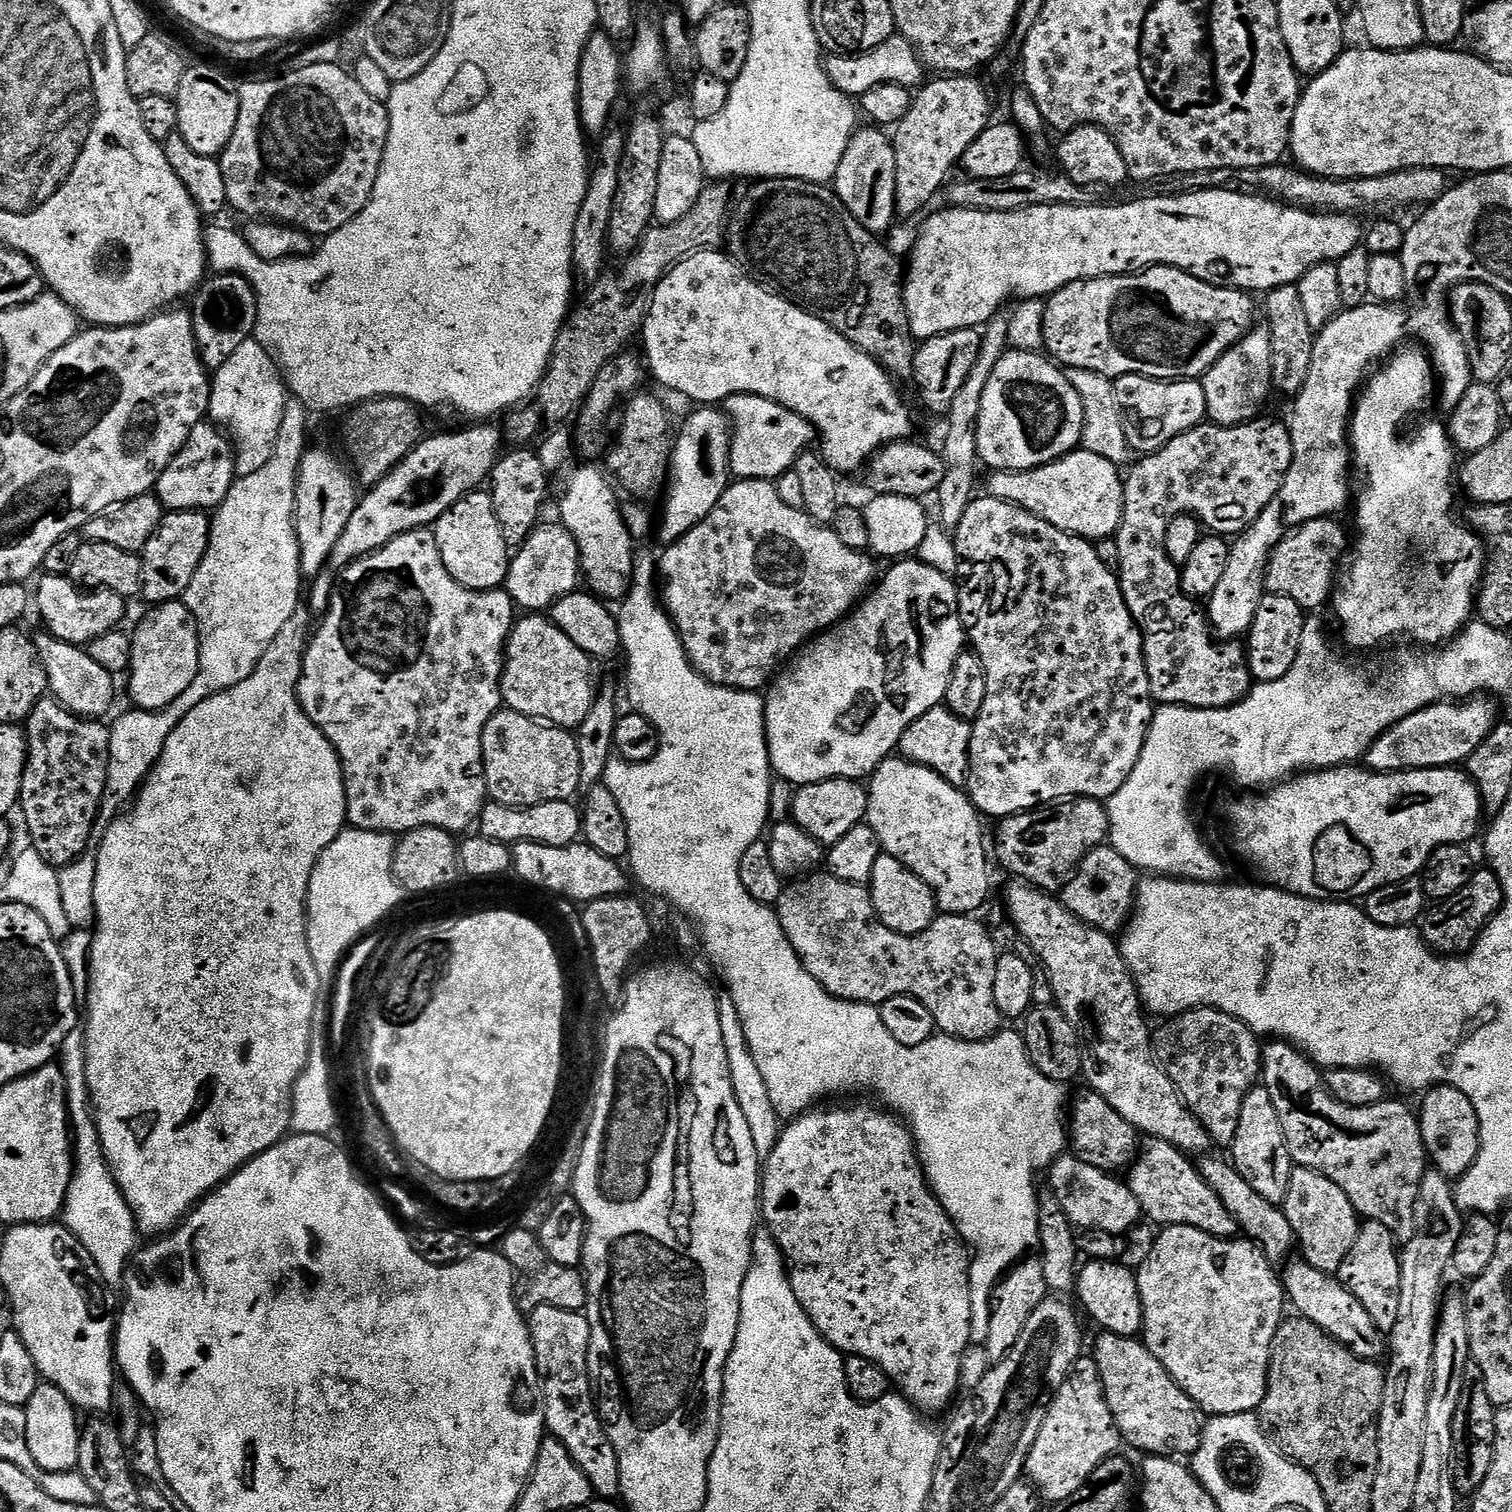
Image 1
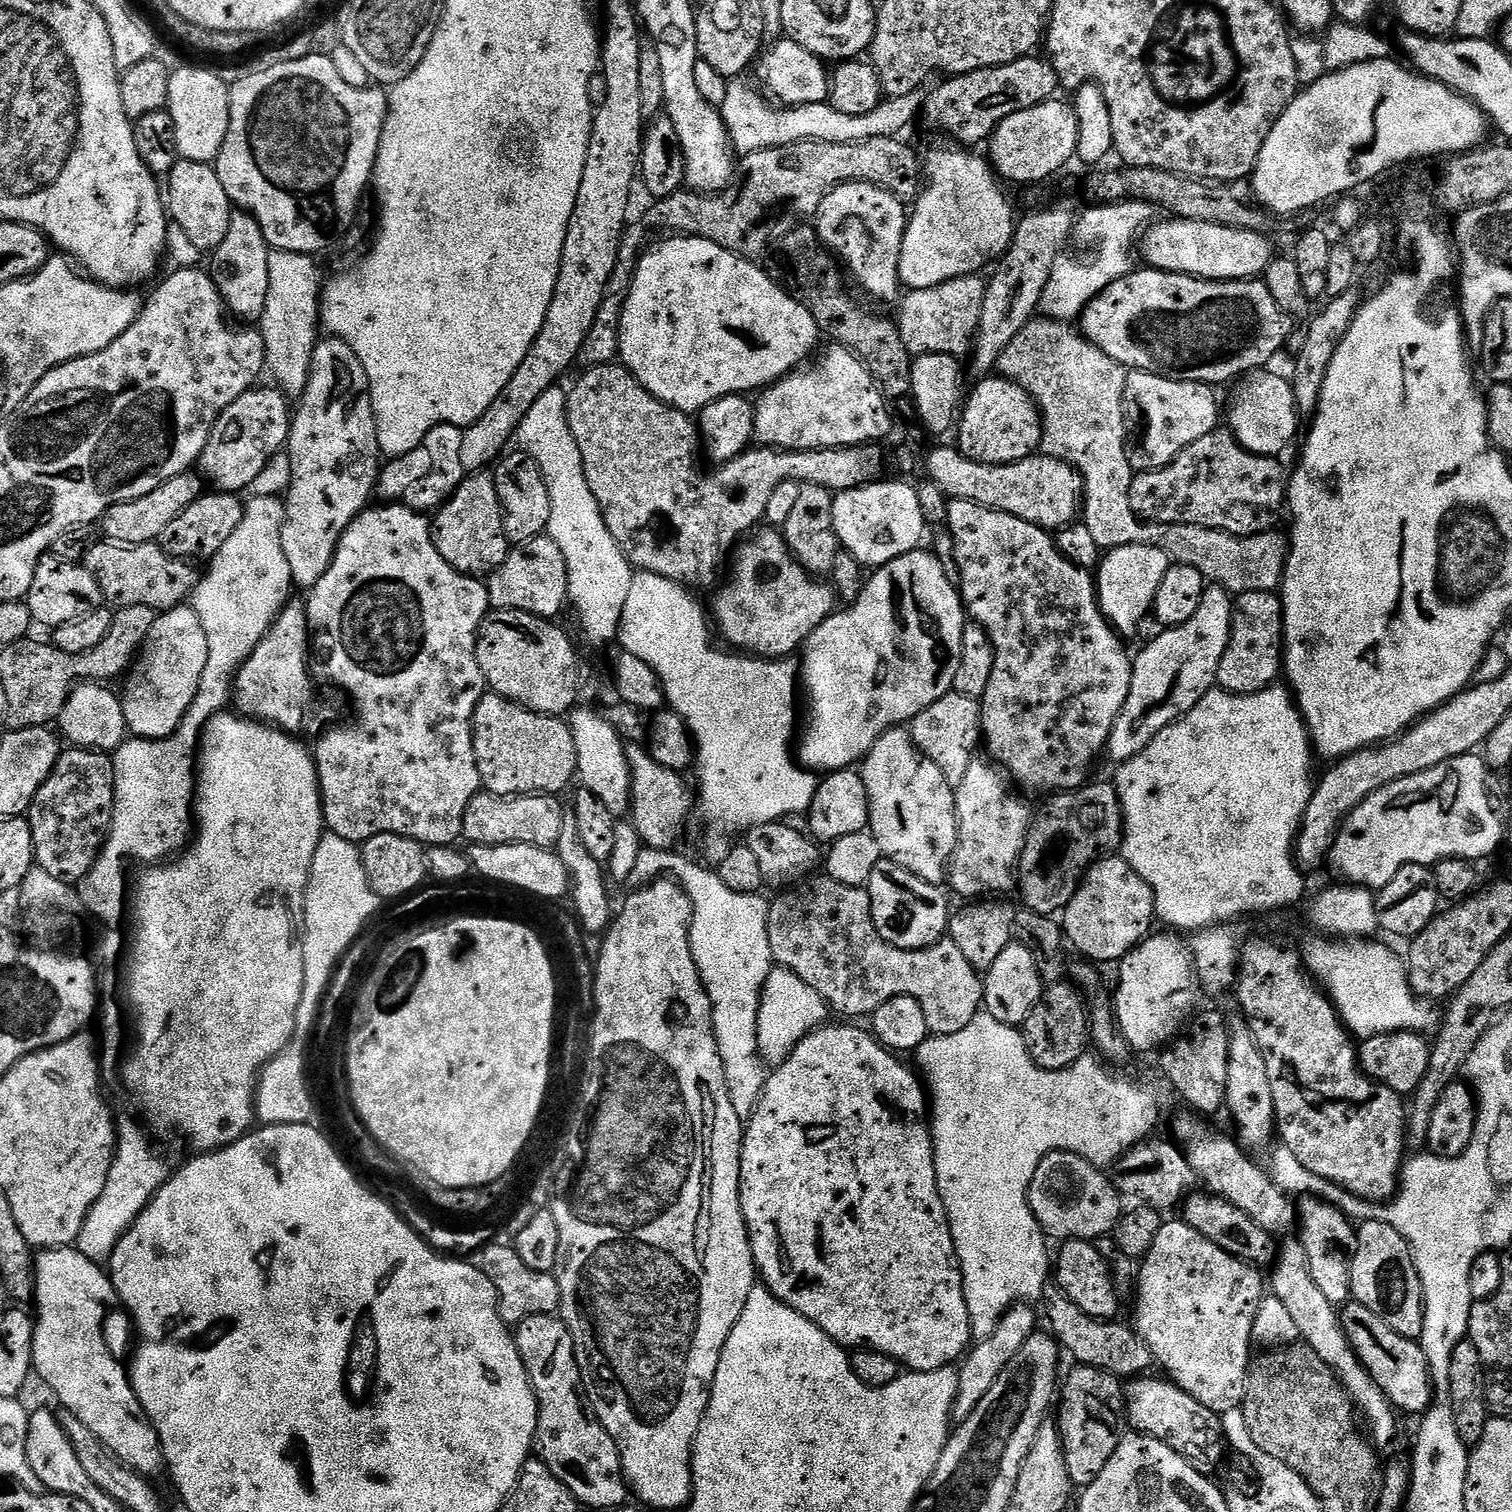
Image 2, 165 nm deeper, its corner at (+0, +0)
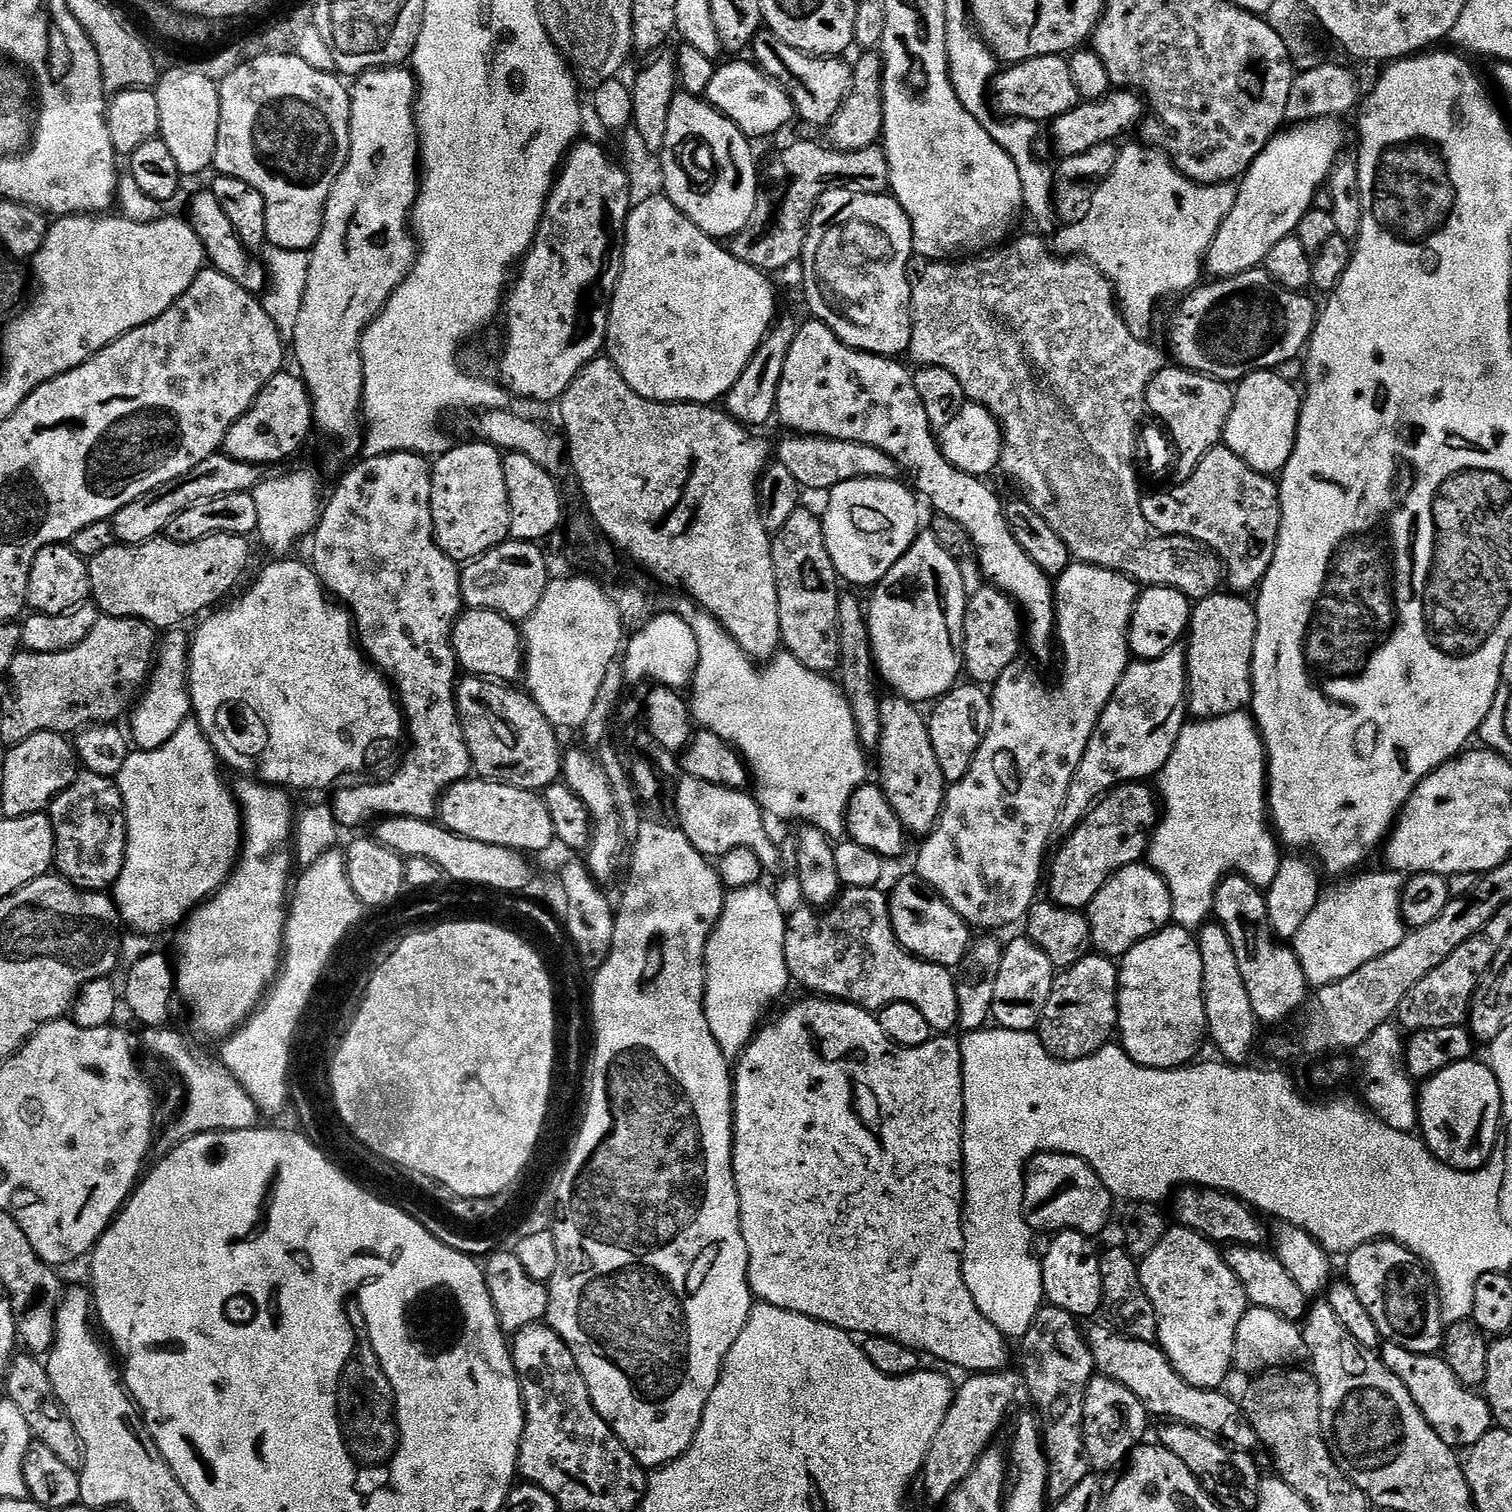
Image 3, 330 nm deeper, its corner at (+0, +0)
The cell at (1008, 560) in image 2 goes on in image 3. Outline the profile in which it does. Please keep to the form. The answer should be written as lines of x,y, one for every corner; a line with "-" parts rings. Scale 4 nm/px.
808,318
805,324
801,323
796,329
796,337
794,342
790,346
790,354
786,354
786,366
782,370
782,382
778,386
778,398
776,399
776,414
775,419
781,420
782,423
788,427
787,431
792,434
799,434
801,436
824,436
828,440
845,440
846,442
858,442
859,444
869,444
870,446
877,448
889,456
896,465
901,469
904,468
908,472
912,472
912,476
916,479
914,488
921,497
925,496
926,499
932,503
932,508
936,511
936,514
943,514
947,519
953,520
958,526
962,526
962,530
968,535
968,539
972,541
972,547
974,549
974,560
980,563
980,572
985,576
987,583
998,589
1000,592
1005,592
1016,605
1017,609
1022,613
1023,619
1026,621
1026,644
1032,647
1032,652
1040,660
1048,660
1054,656
1054,637
1056,634
1056,597
1054,595
1053,581
1045,574
1042,569
1037,566
1031,558
1028,557
1026,552
1022,550
1022,546
1018,546
1018,542
1014,538
1014,534
1008,526
1008,520
1004,517
1004,504
1002,500
999,500
990,489
987,488
985,481
979,476
971,476
966,474
962,470
958,470
954,467
948,459
940,453
940,446
937,437
934,435
934,430
929,426
926,414
922,410
922,402
918,398
918,390
914,390
914,382
912,381
913,373
907,372
906,369
900,365
901,361
896,358
889,358
887,356
872,356
868,352
859,352
856,348
846,346
840,341
835,334
826,327
821,320
815,318

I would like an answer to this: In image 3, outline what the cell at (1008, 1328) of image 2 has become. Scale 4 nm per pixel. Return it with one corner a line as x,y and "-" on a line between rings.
1005,1370
1002,1372
978,1372
967,1377
964,1385
955,1389
950,1410
946,1410
946,1418
942,1426
938,1426
938,1434
930,1442
930,1450
924,1459
924,1467
920,1470
918,1484
924,1487
924,1496
930,1503
936,1506
943,1505
948,1496
957,1486
974,1470
976,1463
980,1461
980,1455
987,1452
992,1440
996,1436
996,1431
1004,1424
1004,1415
1008,1412
1008,1407
1012,1404
1012,1399
1016,1396
1016,1391
1021,1391
1022,1380
1015,1371

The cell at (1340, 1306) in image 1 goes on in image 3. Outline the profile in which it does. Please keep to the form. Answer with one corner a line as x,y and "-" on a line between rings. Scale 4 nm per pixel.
1385,1343
1382,1359
1384,1365
1400,1379
1402,1386
1406,1386
1410,1398
1414,1400
1428,1425
1436,1431
1438,1438
1442,1438
1442,1442
1449,1444
1452,1449
1473,1448
1494,1426
1487,1400
1458,1382
1458,1378
1454,1378
1454,1370
1450,1370
1443,1355
1414,1354
1410,1350
1402,1350
1402,1346

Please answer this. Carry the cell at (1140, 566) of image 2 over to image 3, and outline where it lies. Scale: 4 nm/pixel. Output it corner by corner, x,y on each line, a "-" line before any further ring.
1073,562
1068,565
1068,569
1055,577
1054,595
1056,597
1056,634
1058,641
1058,652
1064,655
1064,673
1060,676
1060,681
1047,692
1040,688
1040,680
1032,672
1027,672
1020,662
1006,666
1002,670
1002,678
998,678
995,684
991,685
990,695
992,698
992,717
990,718
990,730
986,730
986,738
970,766
964,780
951,785
944,793
944,806
940,810
940,816
936,819
936,827
928,833
924,844
920,848
920,853
916,856
915,875
923,880
941,900
944,900
951,906
955,912
964,919
973,929
976,928
1008,928
1011,924
1016,924
1027,917
1033,904
1037,903
1038,896
1036,891
1041,891
1042,877
1046,872
1046,857
1048,852
1048,839
1052,836
1052,828
1057,827
1060,819
1060,809
1066,802
1066,794
1070,790
1070,782
1086,754
1086,746
1096,729
1098,718
1102,710
1110,702
1122,674
1128,669
1130,663
1130,653
1128,650
1128,627
1132,621
1132,611
1136,605
1138,595
1138,585
1135,580
1128,576
1123,576
1120,572
1099,568
1093,564
1082,564

